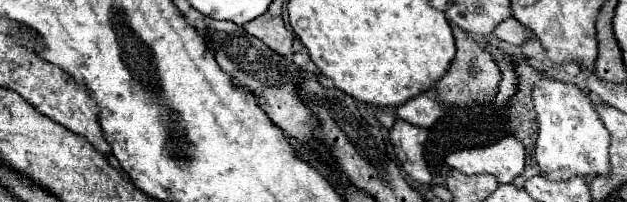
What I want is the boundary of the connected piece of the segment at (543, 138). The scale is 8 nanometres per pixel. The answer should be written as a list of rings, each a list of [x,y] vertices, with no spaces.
[[[540,77],[532,89],[532,103],[538,117],[538,141],[536,141],[536,163],[550,181],[566,181],[574,175],[606,175],[610,167],[608,149],[610,133],[606,131],[592,95],[574,83]]]

